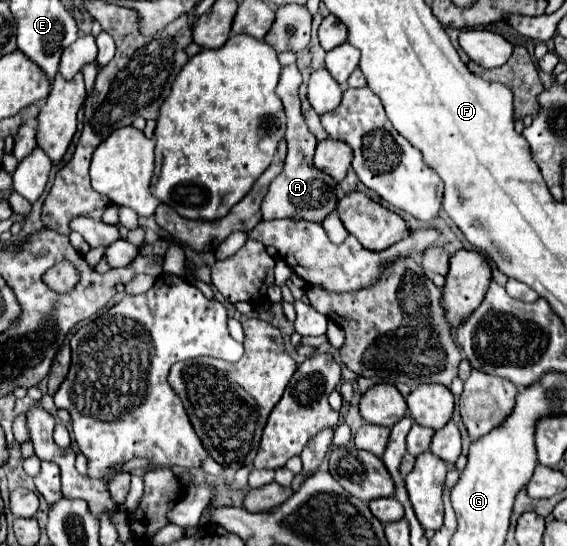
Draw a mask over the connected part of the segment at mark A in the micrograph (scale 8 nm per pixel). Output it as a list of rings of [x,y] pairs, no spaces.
[[[295,64],[283,68],[281,80],[277,84],[277,96],[283,100],[285,112],[287,112],[287,158],[281,174],[271,182],[269,192],[261,204],[263,220],[275,220],[275,218],[289,218],[293,214],[301,214],[309,222],[321,222],[329,212],[335,210],[337,206],[337,182],[323,174],[317,172],[313,166],[313,152],[317,146],[315,136],[311,136],[303,114],[301,114],[301,100],[299,100],[299,86],[301,86],[301,72],[297,70]]]

